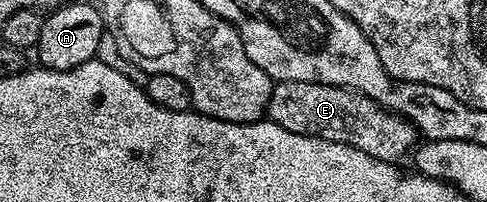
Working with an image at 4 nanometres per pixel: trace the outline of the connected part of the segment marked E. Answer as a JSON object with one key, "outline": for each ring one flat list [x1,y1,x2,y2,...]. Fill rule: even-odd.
{"outline":[[275,82,266,114,269,121,280,124,280,128,288,128,288,132,348,144,381,162,397,163,402,160,398,158,404,157,406,153,409,155,420,138,417,128,408,119,376,105,368,96,356,90,345,90,343,86,329,86,315,82]]}

